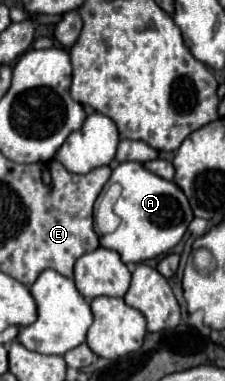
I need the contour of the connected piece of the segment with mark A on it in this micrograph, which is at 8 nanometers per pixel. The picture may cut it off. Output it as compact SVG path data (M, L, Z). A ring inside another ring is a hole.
M120 163L105 186L112 182L122 185L122 193L114 203L114 213L122 223L114 233L100 237L100 246L120 253L124 263L140 263L164 255L180 243L194 215L188 199L176 183L154 175L142 163Z

